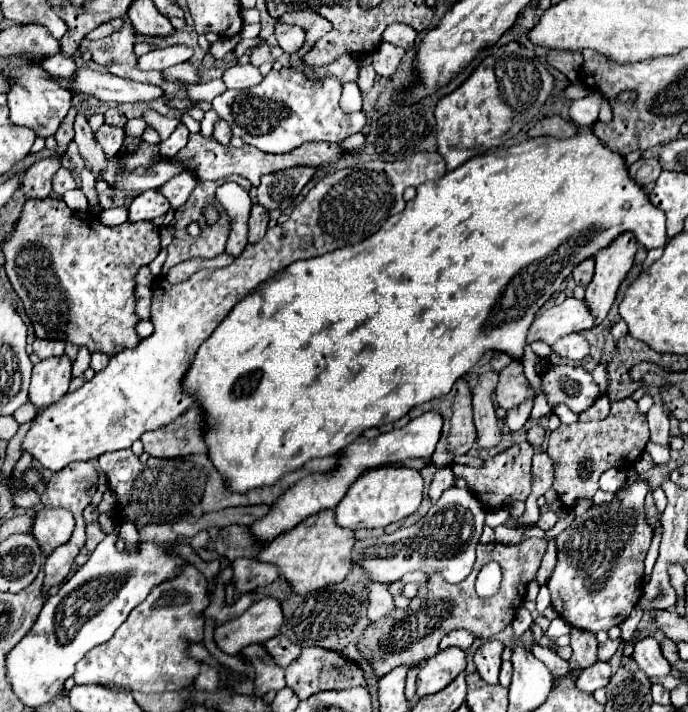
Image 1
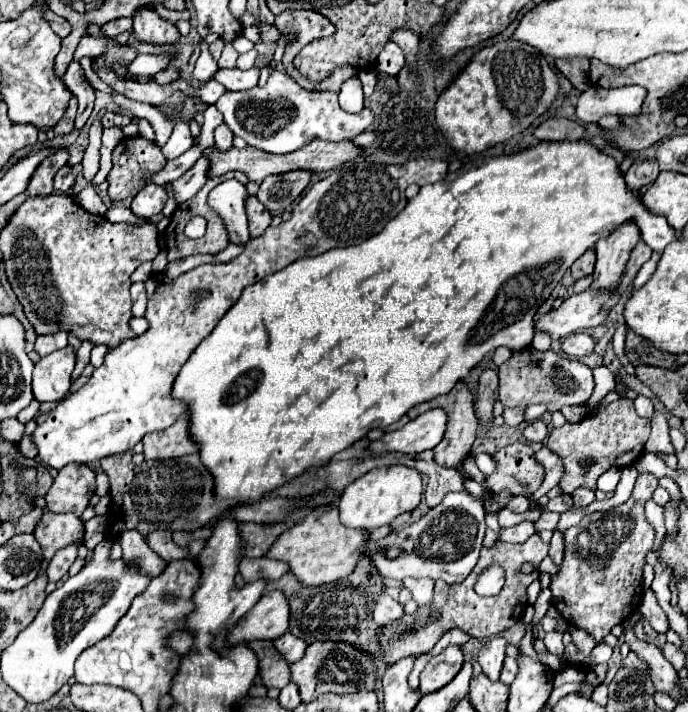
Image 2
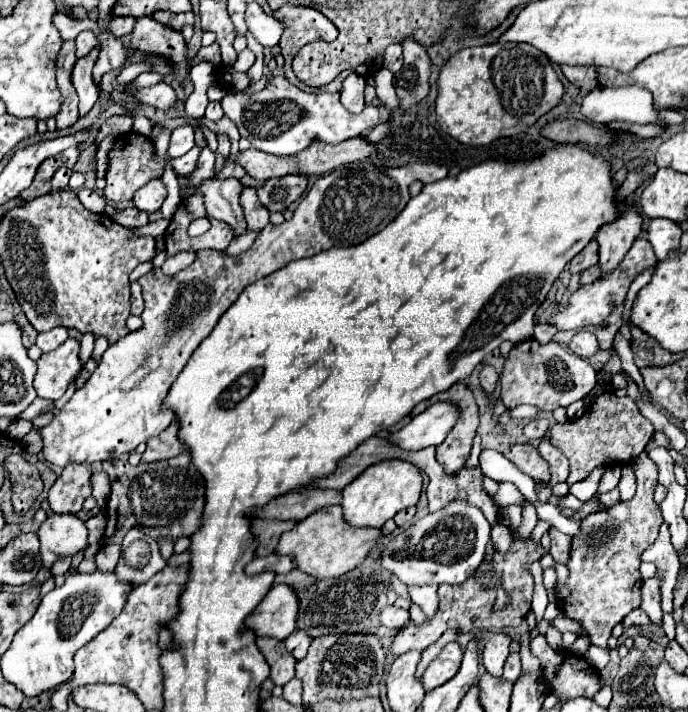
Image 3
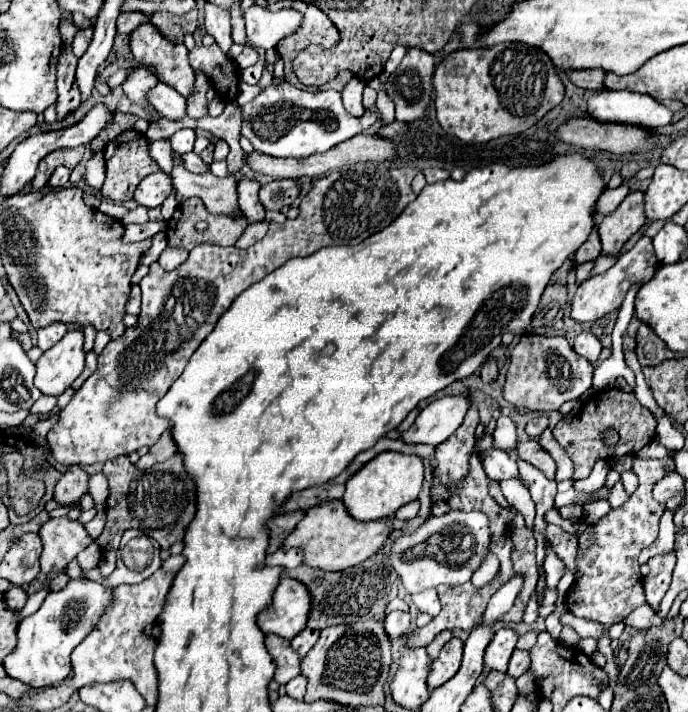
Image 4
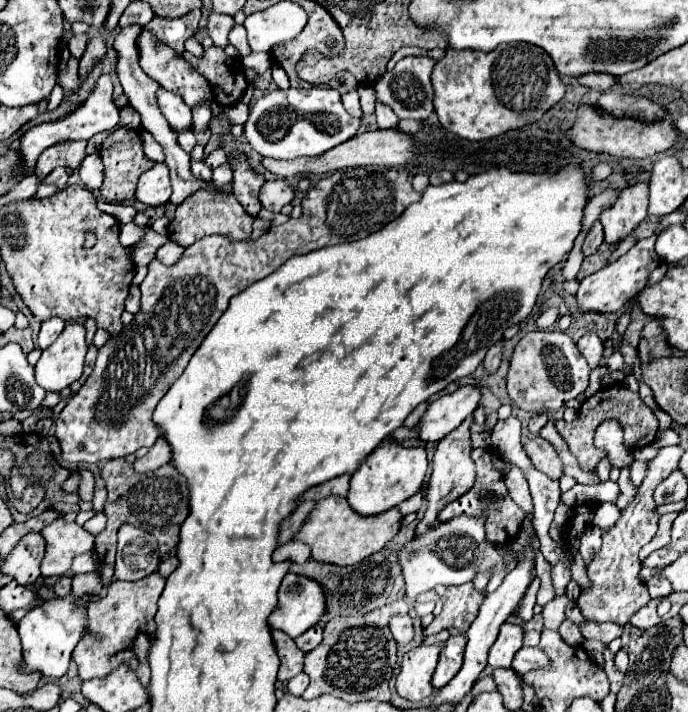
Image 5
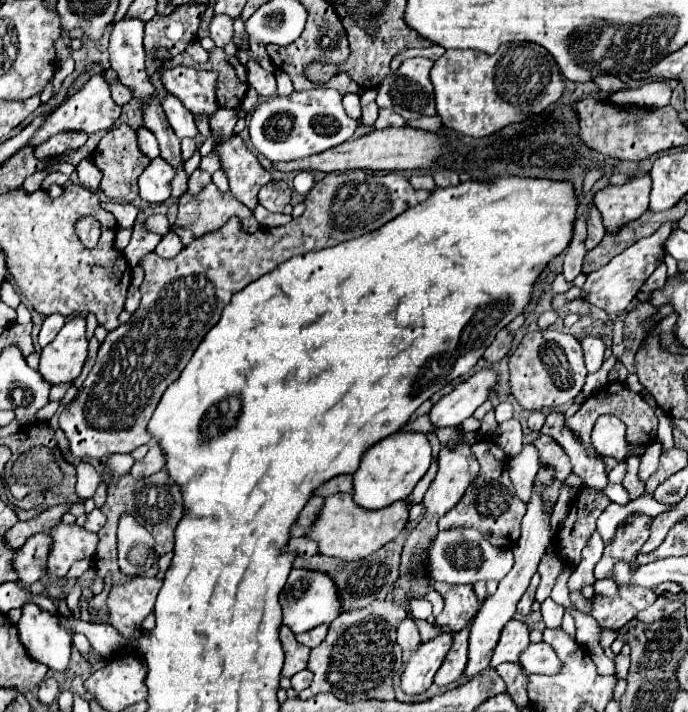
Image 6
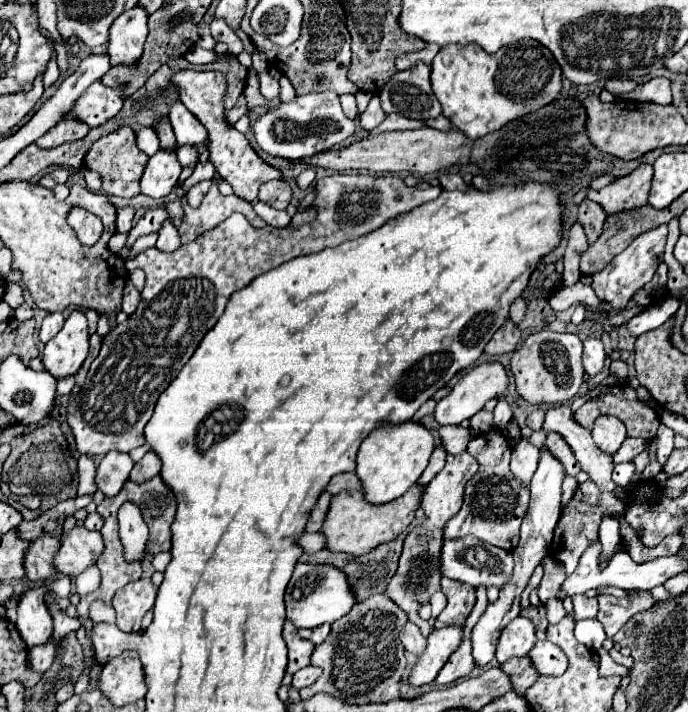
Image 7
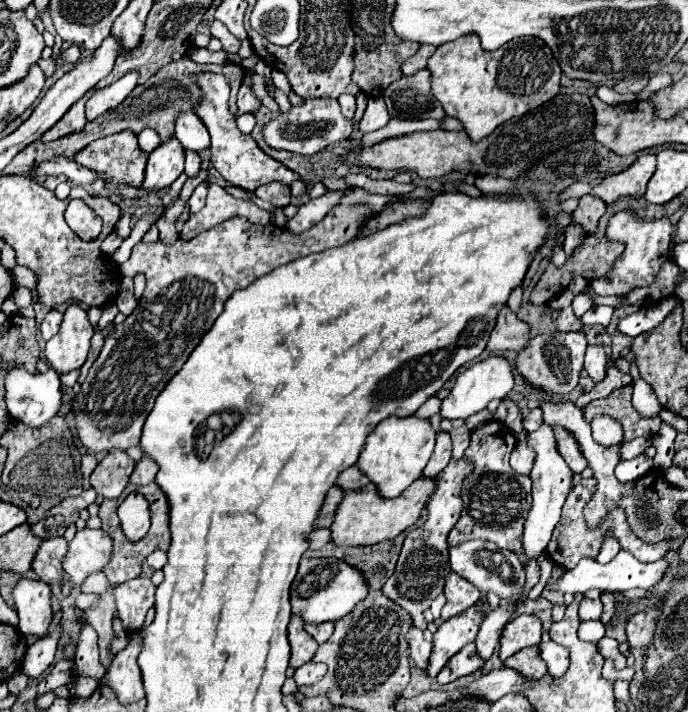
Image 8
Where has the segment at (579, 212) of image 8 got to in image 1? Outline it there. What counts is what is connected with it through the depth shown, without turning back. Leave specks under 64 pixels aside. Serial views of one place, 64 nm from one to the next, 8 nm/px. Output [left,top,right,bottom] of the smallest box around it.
[572,258,594,286]

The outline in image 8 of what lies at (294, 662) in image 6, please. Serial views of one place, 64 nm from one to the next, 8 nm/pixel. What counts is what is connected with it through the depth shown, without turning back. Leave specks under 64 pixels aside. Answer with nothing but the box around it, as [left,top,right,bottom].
[288,616,318,668]

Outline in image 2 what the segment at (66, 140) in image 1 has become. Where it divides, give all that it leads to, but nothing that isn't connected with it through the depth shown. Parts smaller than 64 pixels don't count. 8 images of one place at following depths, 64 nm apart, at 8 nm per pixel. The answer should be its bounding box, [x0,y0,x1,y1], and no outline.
[54,96,76,136]

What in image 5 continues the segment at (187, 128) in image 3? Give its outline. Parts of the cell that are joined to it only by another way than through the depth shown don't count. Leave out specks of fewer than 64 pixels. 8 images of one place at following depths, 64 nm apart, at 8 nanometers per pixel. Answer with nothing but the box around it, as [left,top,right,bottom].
[178,130,196,152]

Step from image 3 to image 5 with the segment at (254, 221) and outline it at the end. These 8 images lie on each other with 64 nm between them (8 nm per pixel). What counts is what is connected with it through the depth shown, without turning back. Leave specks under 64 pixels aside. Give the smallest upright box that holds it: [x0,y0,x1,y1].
[232,154,264,216]

